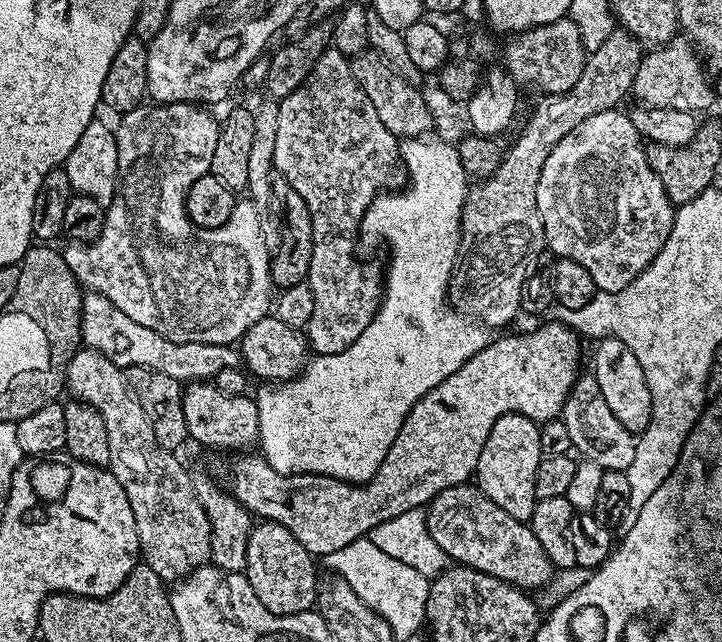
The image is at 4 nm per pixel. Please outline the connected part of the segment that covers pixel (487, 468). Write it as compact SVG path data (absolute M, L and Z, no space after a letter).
M517 412L502 415L491 427L474 473L479 491L492 503L500 506L504 512L523 523L531 521L537 501L535 476L543 458L539 437L540 427L537 421Z

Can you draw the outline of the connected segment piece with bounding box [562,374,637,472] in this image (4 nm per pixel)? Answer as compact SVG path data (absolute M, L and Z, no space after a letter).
M584 374L577 379L572 392L566 398L562 419L566 430L570 430L570 442L583 459L598 462L598 466L610 472L624 472L634 462L637 437L625 432L614 420L614 410L606 406L602 390L598 390L595 375Z

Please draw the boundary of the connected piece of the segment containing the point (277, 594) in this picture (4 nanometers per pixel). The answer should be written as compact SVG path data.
M260 522L248 535L246 546L245 569L254 594L258 594L258 602L279 616L293 616L299 612L307 612L317 603L316 564L314 557L307 552L290 534L290 530L281 524Z

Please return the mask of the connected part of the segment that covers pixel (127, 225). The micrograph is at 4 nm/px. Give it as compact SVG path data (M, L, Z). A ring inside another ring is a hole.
M159 102L151 105L153 108L141 106L123 113L119 117L120 125L115 125L116 145L118 146L118 172L116 173L116 196L112 199L112 203L107 205L104 214L104 229L98 239L88 242L68 242L62 248L66 266L73 272L79 283L85 289L100 292L106 298L110 298L110 302L114 302L114 306L118 306L118 310L122 310L122 314L126 314L126 318L134 318L134 322L138 322L138 326L150 326L150 330L154 330L158 334L168 332L168 312L164 312L164 308L168 308L168 304L164 304L164 296L160 296L160 308L156 308L156 236L168 236L168 232L176 232L176 228L180 228L180 232L189 232L188 228L191 224L184 224L184 220L188 217L188 191L194 182L198 182L198 178L209 175L212 159L214 158L214 146L218 146L218 134L220 133L220 124L211 116L211 111L205 110L203 107L194 104L185 104L183 108L179 108L177 104L162 104Z

